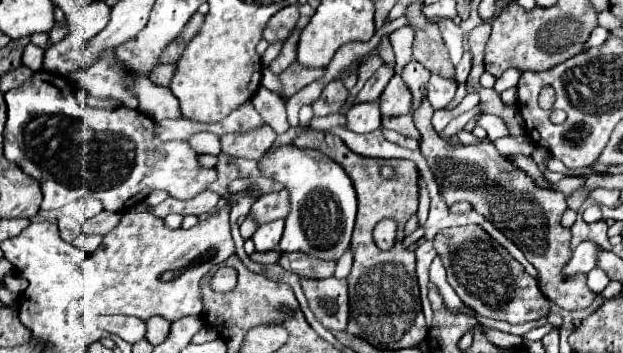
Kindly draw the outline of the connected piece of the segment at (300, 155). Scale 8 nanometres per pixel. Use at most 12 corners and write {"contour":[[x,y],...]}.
{"contour":[[270,147],[264,177],[290,193],[280,251],[338,261],[356,189],[318,149]]}

